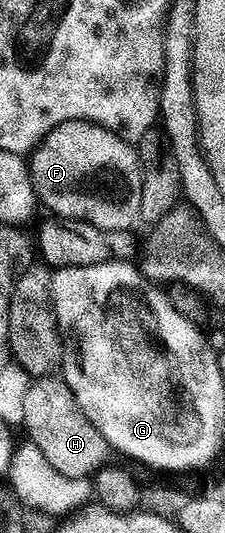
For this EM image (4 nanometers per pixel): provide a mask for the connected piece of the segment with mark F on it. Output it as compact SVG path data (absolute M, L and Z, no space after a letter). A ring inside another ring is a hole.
M65 121L60 123L38 145L28 157L30 182L34 196L51 209L53 216L67 221L92 223L104 231L133 230L139 224L140 191L142 190L142 168L138 150L131 142L116 135L103 125L91 121Z

